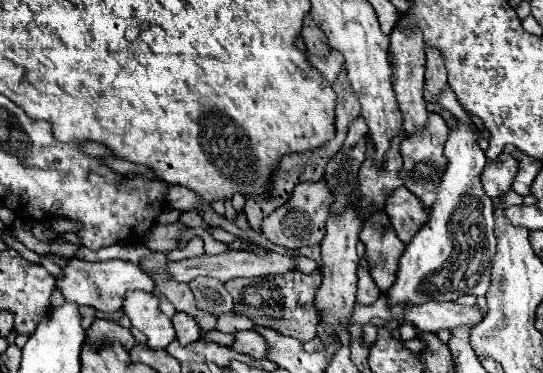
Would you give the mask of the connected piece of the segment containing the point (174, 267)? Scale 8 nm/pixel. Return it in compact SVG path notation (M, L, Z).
M227 251L213 257L201 255L187 261L169 261L169 273L177 281L191 281L199 275L207 275L225 283L235 277L263 277L271 273L285 273L291 269L293 265L287 255L271 253L263 259L249 251Z

